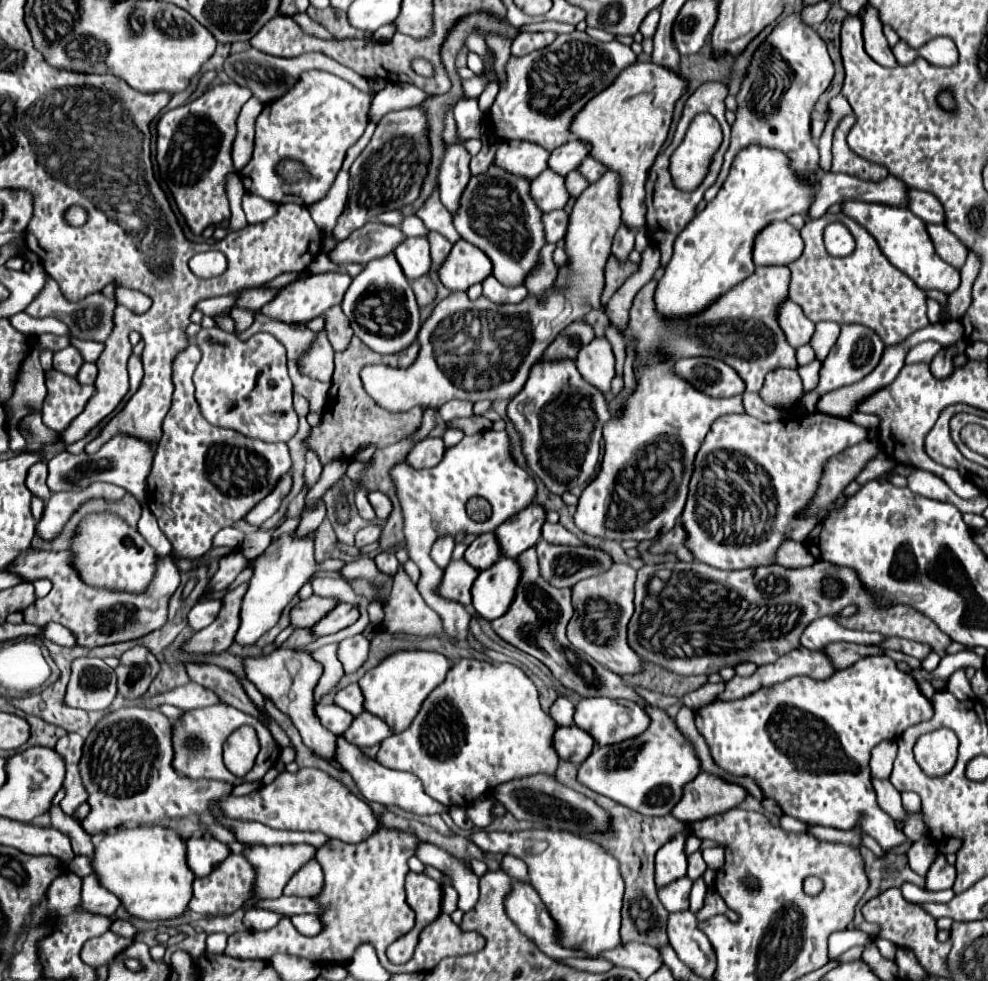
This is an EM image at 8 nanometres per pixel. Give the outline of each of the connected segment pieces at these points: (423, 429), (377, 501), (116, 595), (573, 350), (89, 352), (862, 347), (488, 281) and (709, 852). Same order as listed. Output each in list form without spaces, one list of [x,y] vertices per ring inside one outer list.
[[[425,408],[423,413],[423,422],[415,434],[415,444],[429,435],[429,432],[435,427],[435,410],[434,408]]]
[[[375,490],[375,492],[371,492],[371,494],[369,494],[369,500],[371,500],[371,506],[375,508],[377,518],[387,520],[387,518],[389,518],[389,514],[391,514],[391,510],[393,510],[393,504],[391,504],[389,496],[387,496],[387,494],[383,494],[383,492],[379,492],[379,490]]]
[[[29,548],[7,568],[7,572],[13,572],[17,576],[23,576],[25,582],[33,582],[37,578],[51,580],[53,588],[45,598],[39,598],[35,604],[31,604],[23,616],[25,622],[31,624],[49,624],[59,622],[67,626],[77,636],[77,644],[85,648],[115,644],[115,642],[127,642],[141,636],[147,636],[153,630],[159,630],[167,624],[167,606],[169,598],[179,586],[179,568],[175,566],[171,556],[159,558],[157,572],[153,582],[149,584],[145,594],[127,594],[127,592],[109,592],[109,590],[97,590],[93,586],[87,586],[81,582],[77,572],[69,564],[67,552],[53,552],[53,550],[37,550]]]
[[[583,320],[581,322],[573,322],[543,352],[541,362],[547,362],[547,360],[563,360],[563,358],[575,360],[575,356],[579,354],[579,350],[583,346],[587,346],[591,340],[593,340],[593,328],[589,324],[585,324]]]
[[[73,340],[73,346],[75,348],[79,348],[79,352],[83,354],[83,358],[85,358],[85,362],[97,362],[97,358],[101,356],[101,352],[103,352],[103,344],[99,344],[99,342],[91,342],[91,340]]]
[[[845,324],[845,326],[841,326],[839,340],[831,348],[829,356],[823,360],[823,366],[821,366],[821,372],[819,372],[819,384],[817,384],[815,392],[805,392],[803,394],[803,404],[801,406],[807,412],[813,412],[815,410],[815,402],[819,400],[819,396],[865,378],[879,364],[883,348],[885,346],[883,346],[883,342],[881,342],[877,332],[871,332],[869,328],[863,328],[861,324]]]
[[[489,276],[483,280],[483,296],[495,304],[519,304],[527,298],[527,288],[525,286],[507,288],[499,284],[495,276]]]
[[[713,846],[713,848],[705,848],[703,850],[703,858],[705,858],[705,864],[707,868],[711,870],[719,870],[723,866],[723,848],[721,846]]]

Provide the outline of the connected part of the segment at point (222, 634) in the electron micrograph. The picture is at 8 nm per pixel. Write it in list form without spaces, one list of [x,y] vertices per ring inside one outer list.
[[[247,582],[237,586],[235,590],[231,590],[223,598],[223,612],[219,614],[215,624],[207,626],[205,630],[199,630],[183,646],[187,652],[199,652],[199,654],[223,652],[231,646],[235,632],[239,628],[239,606],[241,606],[241,600],[243,600],[243,590],[247,592]]]

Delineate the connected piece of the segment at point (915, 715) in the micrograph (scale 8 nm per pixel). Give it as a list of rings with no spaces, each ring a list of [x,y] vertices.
[[[881,654],[861,658],[823,682],[795,676],[781,684],[761,688],[741,700],[715,700],[713,704],[697,710],[695,716],[695,724],[707,740],[713,760],[731,774],[753,776],[761,784],[765,798],[777,800],[785,814],[811,826],[819,824],[839,830],[861,826],[861,830],[873,836],[885,852],[907,842],[907,836],[895,826],[895,820],[877,804],[869,758],[871,750],[879,742],[897,740],[909,726],[931,720],[933,706],[921,694],[915,678],[901,672],[889,656]]]

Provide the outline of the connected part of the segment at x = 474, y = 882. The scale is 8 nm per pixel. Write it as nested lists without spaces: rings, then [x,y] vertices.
[[[423,844],[417,850],[417,858],[423,864],[429,864],[441,872],[445,872],[451,878],[451,886],[459,892],[459,910],[469,912],[479,898],[479,878],[471,872],[471,868],[455,858],[453,854],[433,846],[433,844]]]

